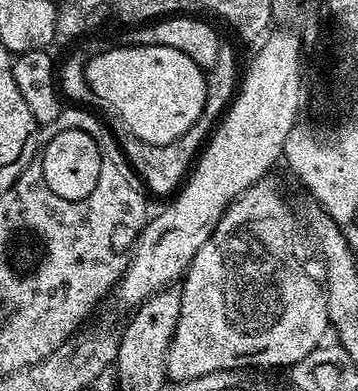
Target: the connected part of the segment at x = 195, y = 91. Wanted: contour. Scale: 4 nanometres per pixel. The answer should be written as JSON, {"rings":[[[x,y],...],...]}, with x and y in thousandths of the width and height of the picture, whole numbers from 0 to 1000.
{"rings":[[[324,115],[307,128],[277,130],[260,151],[237,159],[237,212],[254,225],[263,253],[274,263],[296,261],[338,299],[338,312],[349,320],[341,325],[411,368],[464,373],[500,358],[500,348],[511,348],[511,338],[522,338],[522,327],[534,327],[545,307],[556,307],[573,274],[575,182],[561,179],[556,164],[534,153],[534,143],[511,143],[500,123]]]}

